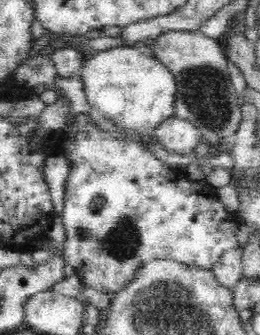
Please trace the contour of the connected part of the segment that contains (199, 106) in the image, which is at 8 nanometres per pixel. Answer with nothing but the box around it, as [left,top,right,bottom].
[151,31,242,157]

